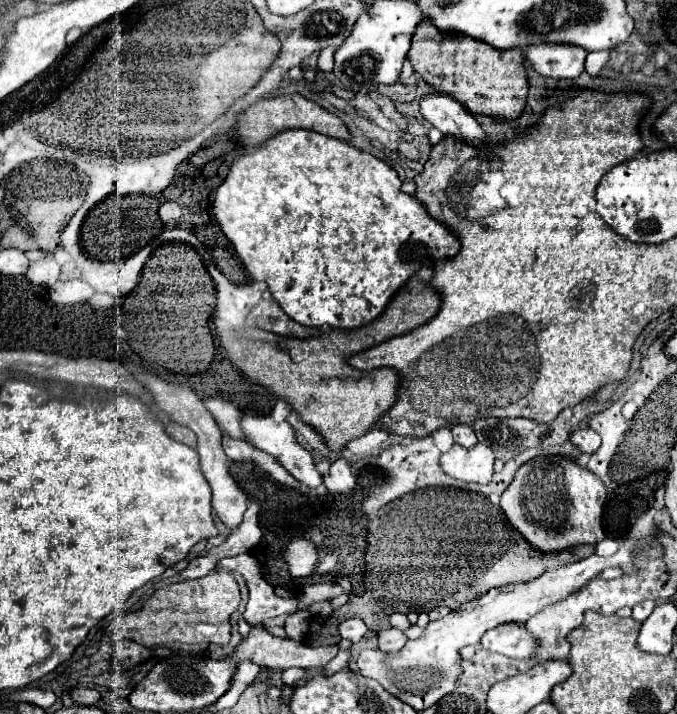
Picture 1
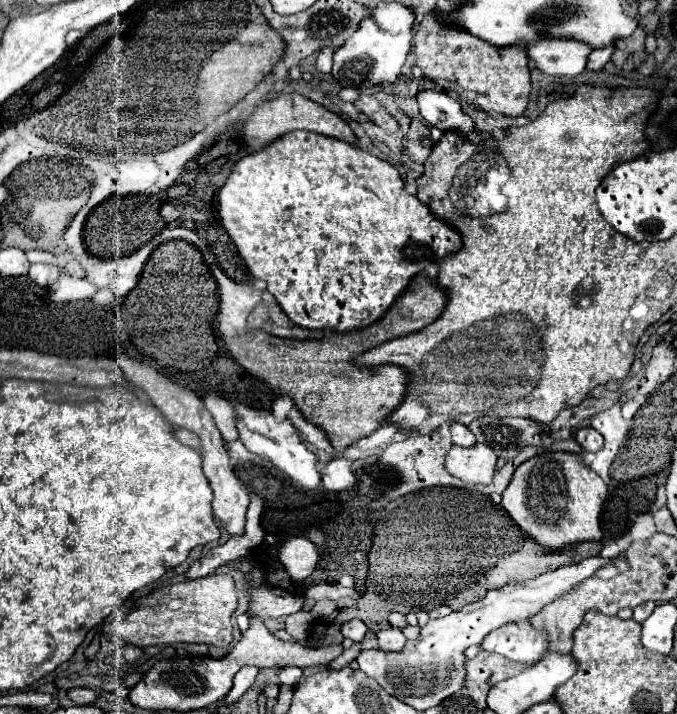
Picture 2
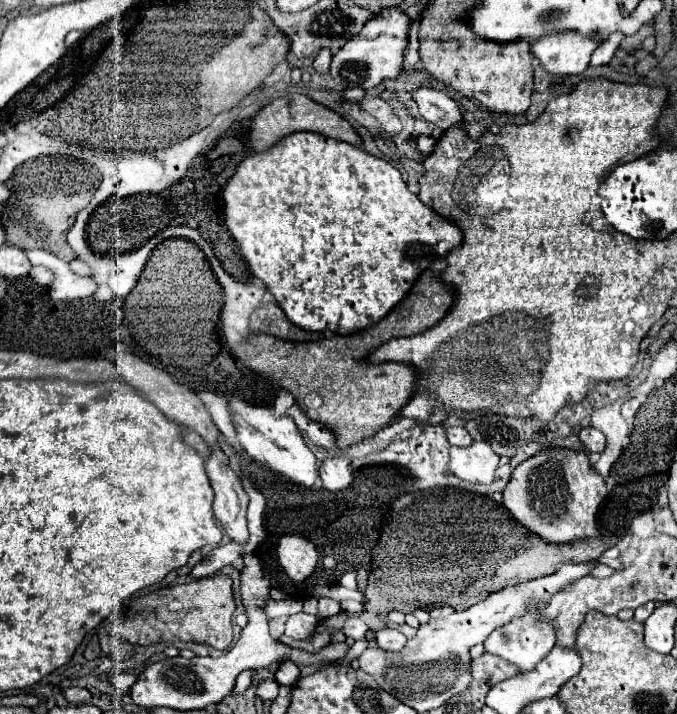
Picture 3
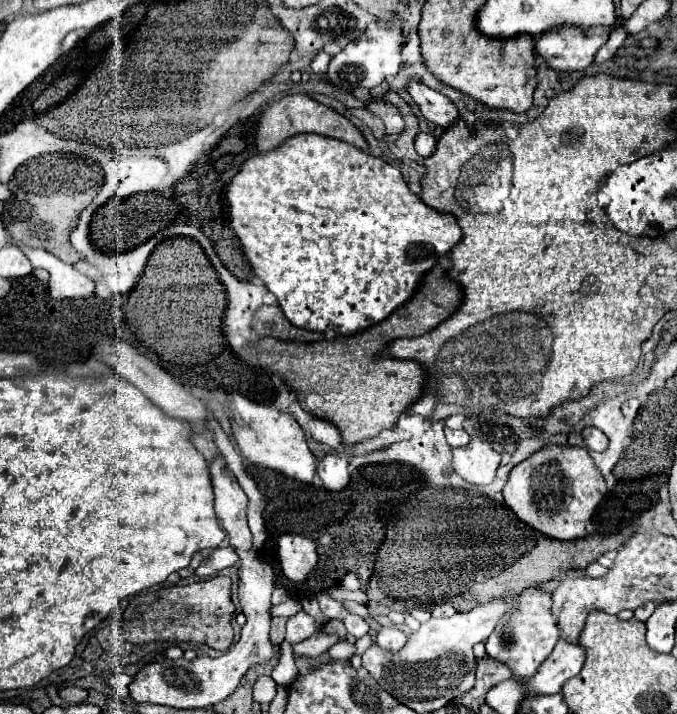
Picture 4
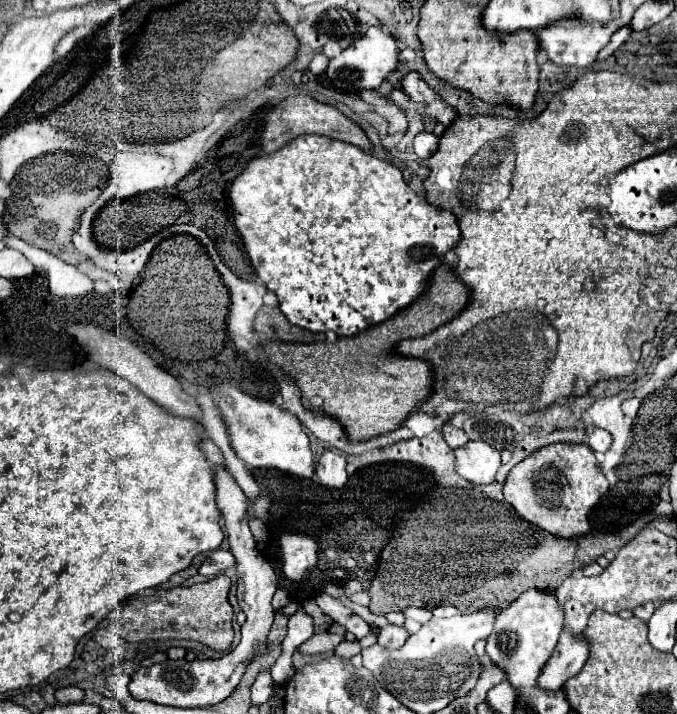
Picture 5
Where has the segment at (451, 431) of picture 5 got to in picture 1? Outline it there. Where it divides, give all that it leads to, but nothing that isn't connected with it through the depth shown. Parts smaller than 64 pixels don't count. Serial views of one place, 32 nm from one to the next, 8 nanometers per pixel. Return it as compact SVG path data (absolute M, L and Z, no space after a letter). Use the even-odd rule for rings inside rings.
M456 424L456 426L452 426L452 436L454 436L454 442L464 446L464 448L478 444L476 432L472 430L470 424Z

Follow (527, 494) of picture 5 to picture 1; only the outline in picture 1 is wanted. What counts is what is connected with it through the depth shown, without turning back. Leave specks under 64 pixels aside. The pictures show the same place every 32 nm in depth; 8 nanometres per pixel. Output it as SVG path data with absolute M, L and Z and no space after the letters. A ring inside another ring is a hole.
M540 456L536 460L526 462L514 476L512 484L504 490L500 498L500 508L514 530L518 530L532 548L540 552L560 552L572 546L596 544L606 538L602 530L602 512L606 502L606 488L586 468L580 468L576 462L566 460L562 456Z

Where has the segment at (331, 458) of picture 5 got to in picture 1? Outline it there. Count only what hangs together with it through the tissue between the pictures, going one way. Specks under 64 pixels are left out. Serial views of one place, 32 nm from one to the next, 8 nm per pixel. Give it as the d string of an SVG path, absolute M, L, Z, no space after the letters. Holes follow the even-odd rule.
M338 458L330 464L330 470L324 474L324 484L332 494L350 494L356 488L356 476L348 460Z

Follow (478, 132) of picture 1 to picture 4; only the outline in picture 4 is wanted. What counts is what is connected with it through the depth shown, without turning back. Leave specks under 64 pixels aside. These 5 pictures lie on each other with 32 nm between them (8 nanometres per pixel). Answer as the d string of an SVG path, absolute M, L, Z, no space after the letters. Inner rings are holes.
M412 80L408 84L408 92L410 92L412 100L418 104L420 114L426 120L430 120L432 124L436 124L440 128L450 128L460 118L456 104L452 104L452 100L448 100L444 94L428 88L426 84Z

